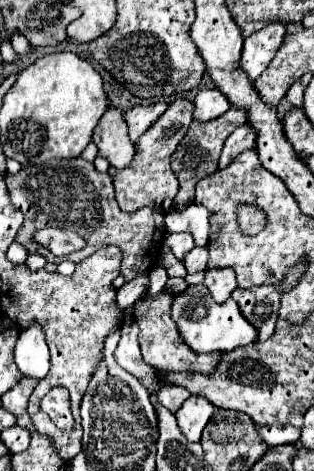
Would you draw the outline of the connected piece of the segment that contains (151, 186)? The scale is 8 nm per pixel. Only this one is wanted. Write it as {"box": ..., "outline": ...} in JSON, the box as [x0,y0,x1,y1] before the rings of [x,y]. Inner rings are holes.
{"box":[113,100,193,214],"outline":[[[175,100],[165,114],[139,138],[137,154],[125,170],[117,170],[113,176],[113,186],[117,194],[117,202],[121,210],[135,212],[139,208],[153,208],[167,214],[173,206],[173,198],[177,194],[177,178],[169,166],[169,158],[181,138],[187,134],[189,124],[193,122],[193,102],[189,100]]]}

